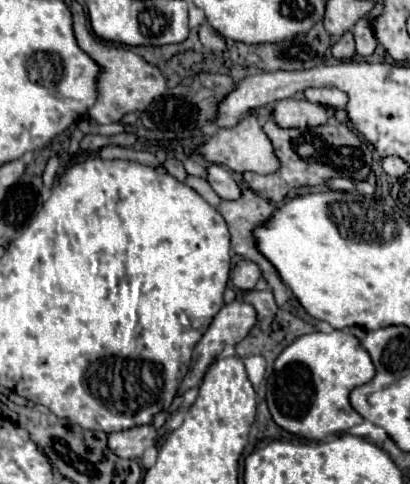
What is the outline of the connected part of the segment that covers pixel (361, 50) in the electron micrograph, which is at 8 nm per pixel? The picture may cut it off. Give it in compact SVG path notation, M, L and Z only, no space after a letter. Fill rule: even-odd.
M361 18L355 26L353 26L353 36L355 36L355 50L359 56L367 58L373 54L377 40L373 36L373 28L369 28L369 18Z

